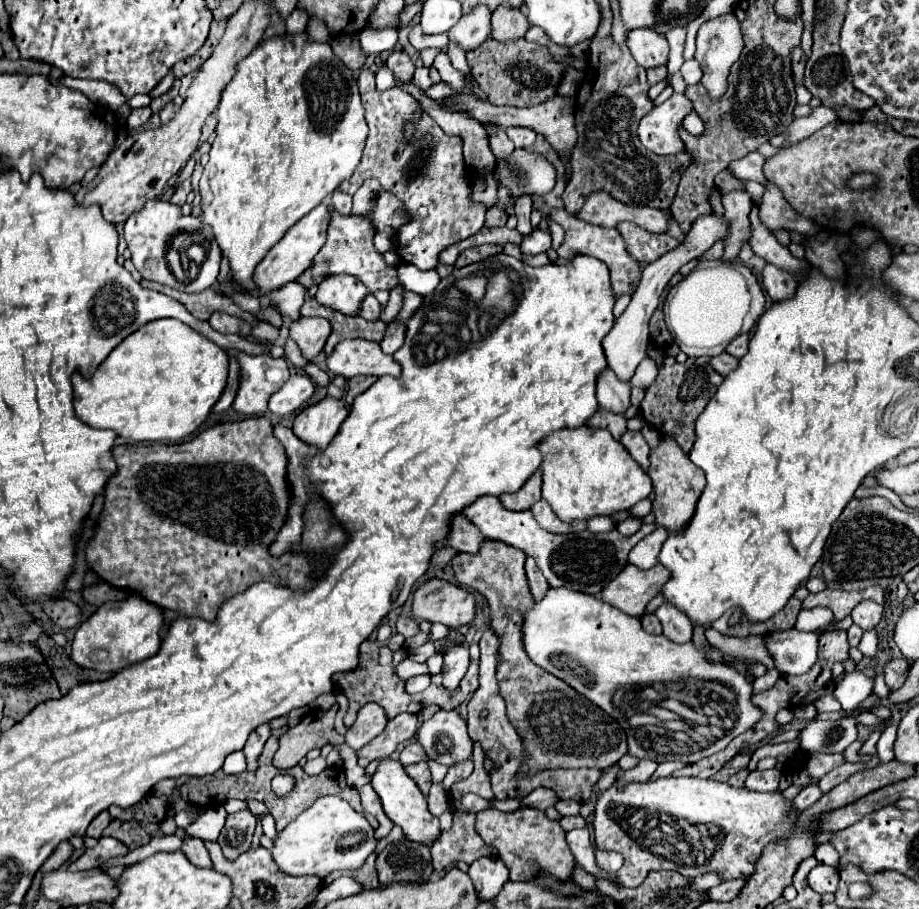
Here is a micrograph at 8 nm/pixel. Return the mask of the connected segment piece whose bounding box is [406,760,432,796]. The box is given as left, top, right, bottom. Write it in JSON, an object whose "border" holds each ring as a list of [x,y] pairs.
{"border":[[[426,760],[416,762],[416,764],[412,764],[412,766],[408,764],[408,766],[406,766],[406,772],[408,772],[408,776],[418,784],[418,788],[422,790],[422,794],[428,796],[428,790],[430,790],[430,786],[432,786],[432,782],[430,782],[430,768],[428,768]]]}

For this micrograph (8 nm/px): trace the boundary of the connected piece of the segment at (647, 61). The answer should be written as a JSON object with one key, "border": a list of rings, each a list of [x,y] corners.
{"border":[[[646,28],[630,30],[628,48],[636,58],[636,62],[644,68],[652,68],[668,62],[668,42],[658,32],[652,32]]]}

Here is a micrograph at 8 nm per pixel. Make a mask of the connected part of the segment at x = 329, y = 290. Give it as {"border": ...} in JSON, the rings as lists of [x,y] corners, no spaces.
{"border":[[[330,276],[330,280],[322,280],[318,284],[316,300],[332,310],[352,316],[358,312],[366,294],[368,290],[360,280],[356,280],[356,276]]]}

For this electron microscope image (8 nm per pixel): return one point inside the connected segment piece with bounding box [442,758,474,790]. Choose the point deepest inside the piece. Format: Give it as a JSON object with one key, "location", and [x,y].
{"location":[464,769]}

